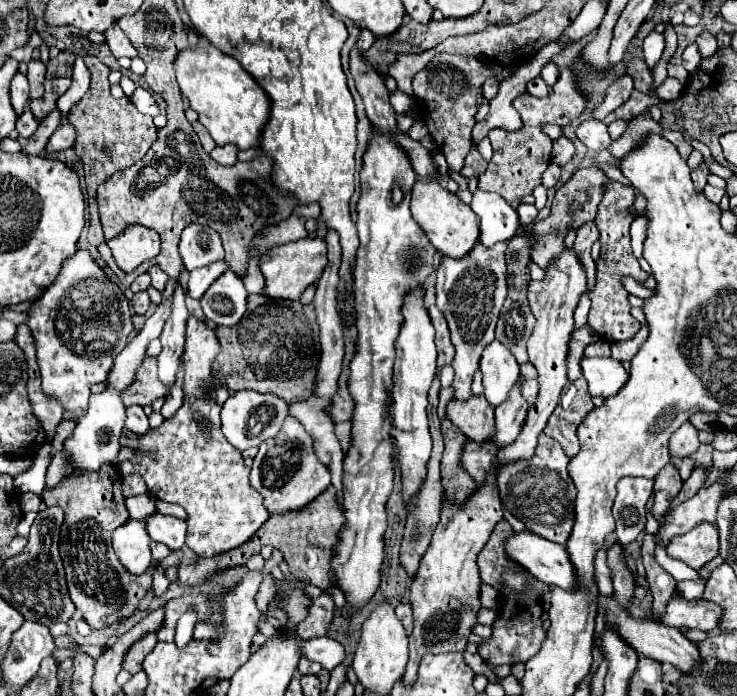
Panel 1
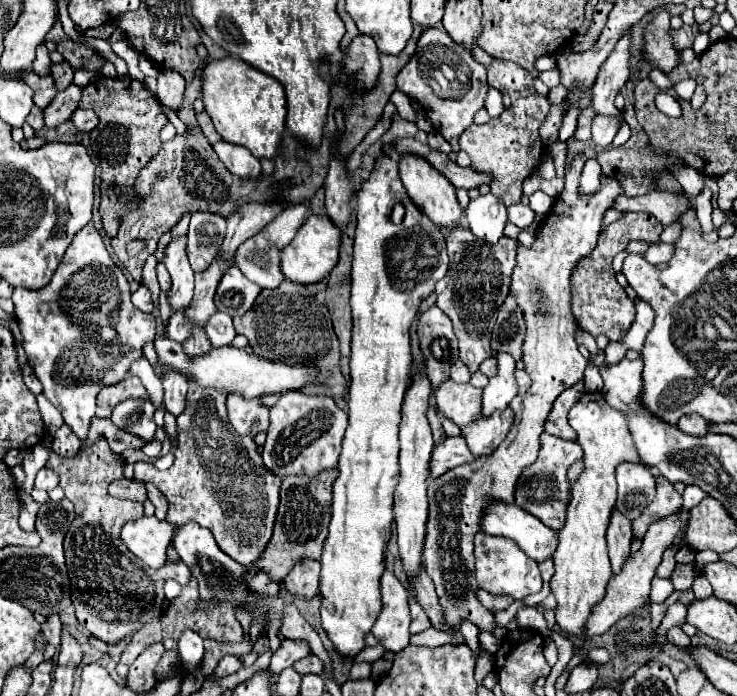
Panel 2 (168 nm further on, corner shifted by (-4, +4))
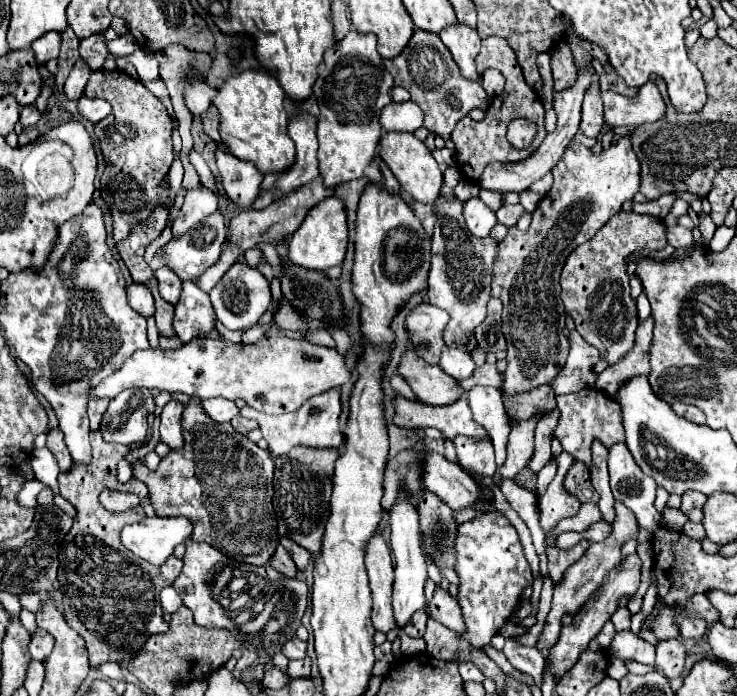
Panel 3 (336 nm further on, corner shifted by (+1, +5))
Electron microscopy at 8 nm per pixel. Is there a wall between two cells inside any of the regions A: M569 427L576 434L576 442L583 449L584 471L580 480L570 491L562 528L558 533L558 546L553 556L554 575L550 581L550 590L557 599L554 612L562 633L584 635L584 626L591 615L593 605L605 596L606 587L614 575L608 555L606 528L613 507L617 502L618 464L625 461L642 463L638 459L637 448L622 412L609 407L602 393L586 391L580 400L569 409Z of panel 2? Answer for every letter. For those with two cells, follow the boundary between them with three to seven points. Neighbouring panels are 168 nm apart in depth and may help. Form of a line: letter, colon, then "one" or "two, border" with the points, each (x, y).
A: one

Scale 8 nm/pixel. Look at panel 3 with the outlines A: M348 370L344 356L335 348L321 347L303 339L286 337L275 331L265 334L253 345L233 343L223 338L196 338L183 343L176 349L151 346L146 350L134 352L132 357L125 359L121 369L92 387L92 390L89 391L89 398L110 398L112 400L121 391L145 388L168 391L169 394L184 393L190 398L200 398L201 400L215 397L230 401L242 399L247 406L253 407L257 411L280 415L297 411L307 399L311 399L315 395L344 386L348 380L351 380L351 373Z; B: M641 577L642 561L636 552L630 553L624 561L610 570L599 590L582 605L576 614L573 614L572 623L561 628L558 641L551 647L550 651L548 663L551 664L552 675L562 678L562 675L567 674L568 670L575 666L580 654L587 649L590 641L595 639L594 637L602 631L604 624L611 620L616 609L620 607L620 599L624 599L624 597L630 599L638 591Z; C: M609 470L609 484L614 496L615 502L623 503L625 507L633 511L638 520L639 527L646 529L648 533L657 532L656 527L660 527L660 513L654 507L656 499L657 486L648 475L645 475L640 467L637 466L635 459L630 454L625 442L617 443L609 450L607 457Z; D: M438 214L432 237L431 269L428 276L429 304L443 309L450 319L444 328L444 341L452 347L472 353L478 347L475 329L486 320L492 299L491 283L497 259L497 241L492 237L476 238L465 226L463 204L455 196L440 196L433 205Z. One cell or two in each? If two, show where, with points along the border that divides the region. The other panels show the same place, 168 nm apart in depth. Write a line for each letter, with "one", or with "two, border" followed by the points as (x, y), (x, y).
A: one
B: one
C: one
D: one

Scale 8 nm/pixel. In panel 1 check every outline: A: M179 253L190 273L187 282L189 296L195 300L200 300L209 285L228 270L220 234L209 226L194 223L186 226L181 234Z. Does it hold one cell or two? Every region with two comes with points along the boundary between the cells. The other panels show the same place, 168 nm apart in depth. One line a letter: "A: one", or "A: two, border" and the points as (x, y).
A: two, border (225, 260), (208, 263), (203, 267), (194, 269), (190, 273)

